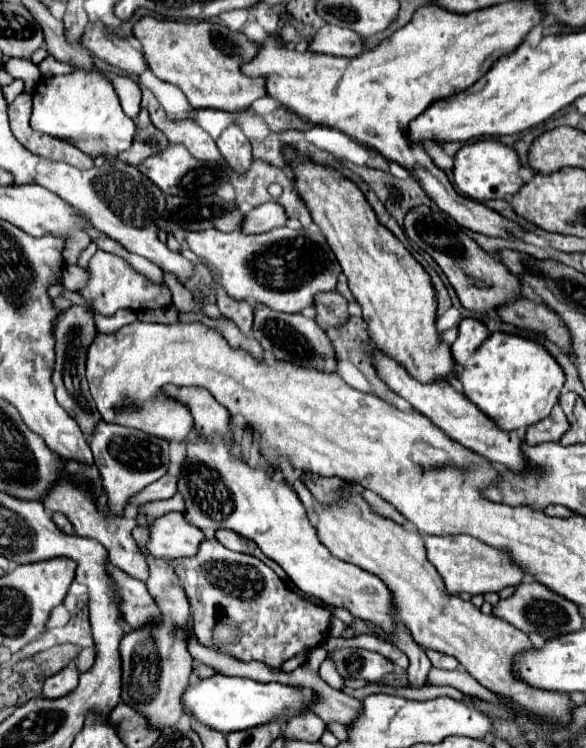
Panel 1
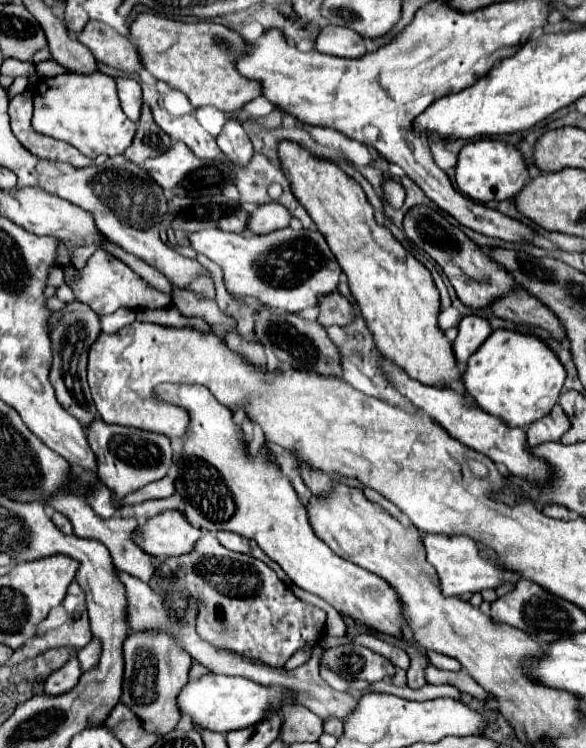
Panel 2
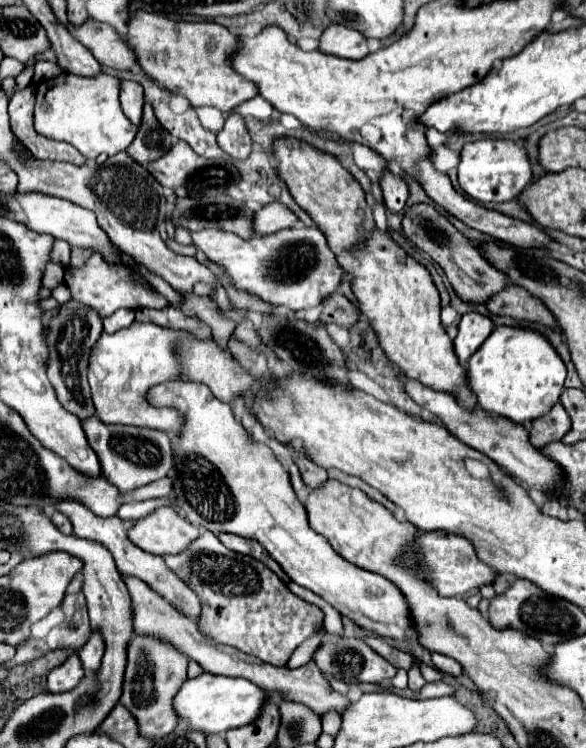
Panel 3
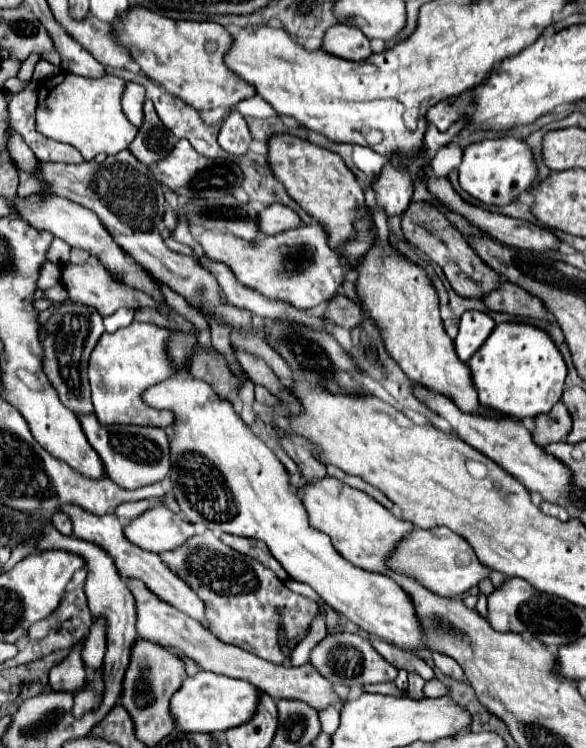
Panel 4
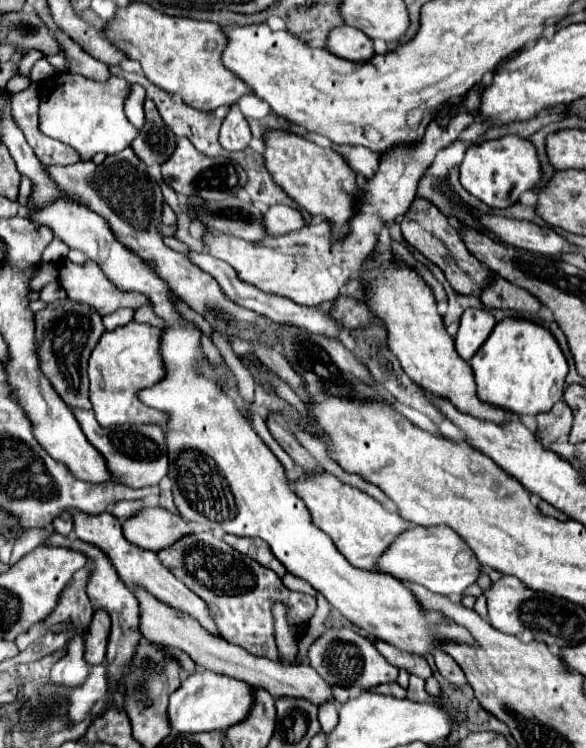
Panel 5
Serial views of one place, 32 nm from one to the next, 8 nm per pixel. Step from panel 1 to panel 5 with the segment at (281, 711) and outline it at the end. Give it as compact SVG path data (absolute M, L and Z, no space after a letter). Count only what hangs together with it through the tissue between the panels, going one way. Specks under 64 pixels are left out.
M198 670L188 676L180 688L170 696L168 716L170 726L176 732L212 732L226 730L232 724L248 718L248 712L254 704L254 688L242 680L228 678L224 674L216 674L210 670Z

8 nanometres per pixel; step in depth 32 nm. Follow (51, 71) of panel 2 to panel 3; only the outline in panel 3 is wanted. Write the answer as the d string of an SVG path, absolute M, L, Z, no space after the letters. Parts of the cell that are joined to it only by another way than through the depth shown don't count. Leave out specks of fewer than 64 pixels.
M36 62L36 66L34 66L34 80L54 78L54 76L58 76L62 72L64 70L56 62Z

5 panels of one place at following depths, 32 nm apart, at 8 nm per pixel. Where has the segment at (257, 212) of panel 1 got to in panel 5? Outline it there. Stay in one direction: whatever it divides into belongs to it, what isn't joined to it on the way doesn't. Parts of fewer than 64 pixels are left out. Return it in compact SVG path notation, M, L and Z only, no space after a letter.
M276 204L264 212L264 230L270 236L280 236L280 234L292 232L292 230L298 230L302 226L306 226L304 218L300 216L298 210L290 208L290 206Z

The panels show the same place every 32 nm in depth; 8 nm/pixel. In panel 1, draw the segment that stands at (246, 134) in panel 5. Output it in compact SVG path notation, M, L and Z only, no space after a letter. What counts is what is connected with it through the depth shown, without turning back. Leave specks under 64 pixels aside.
M238 126L226 128L220 134L220 138L216 140L216 144L218 144L222 158L226 160L226 164L234 172L238 172L238 174L248 172L250 162L252 162L252 148L250 148L250 142L246 140L246 136L242 134L242 130Z

